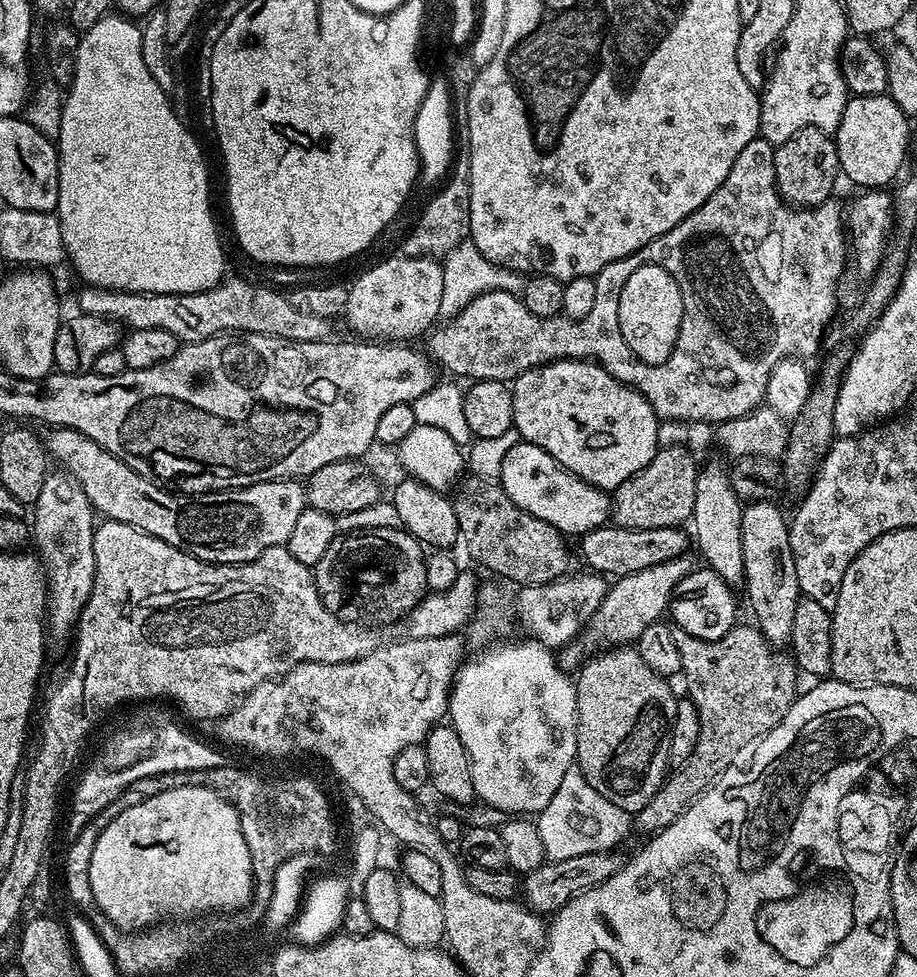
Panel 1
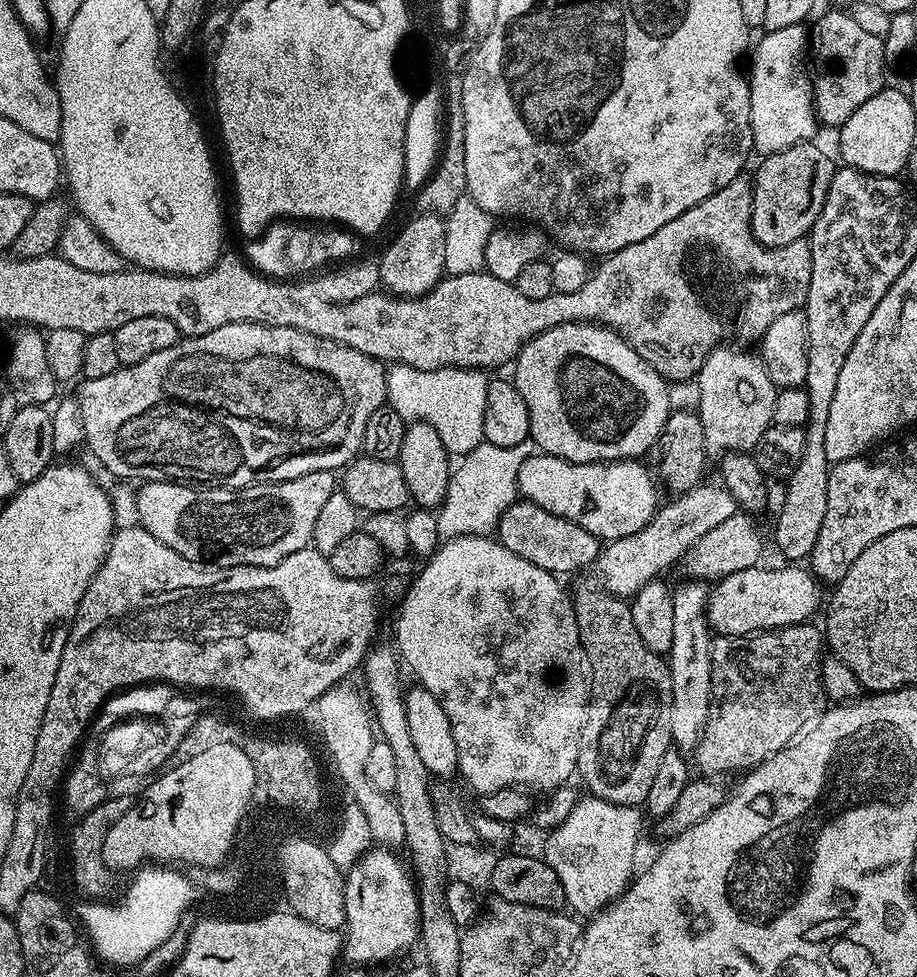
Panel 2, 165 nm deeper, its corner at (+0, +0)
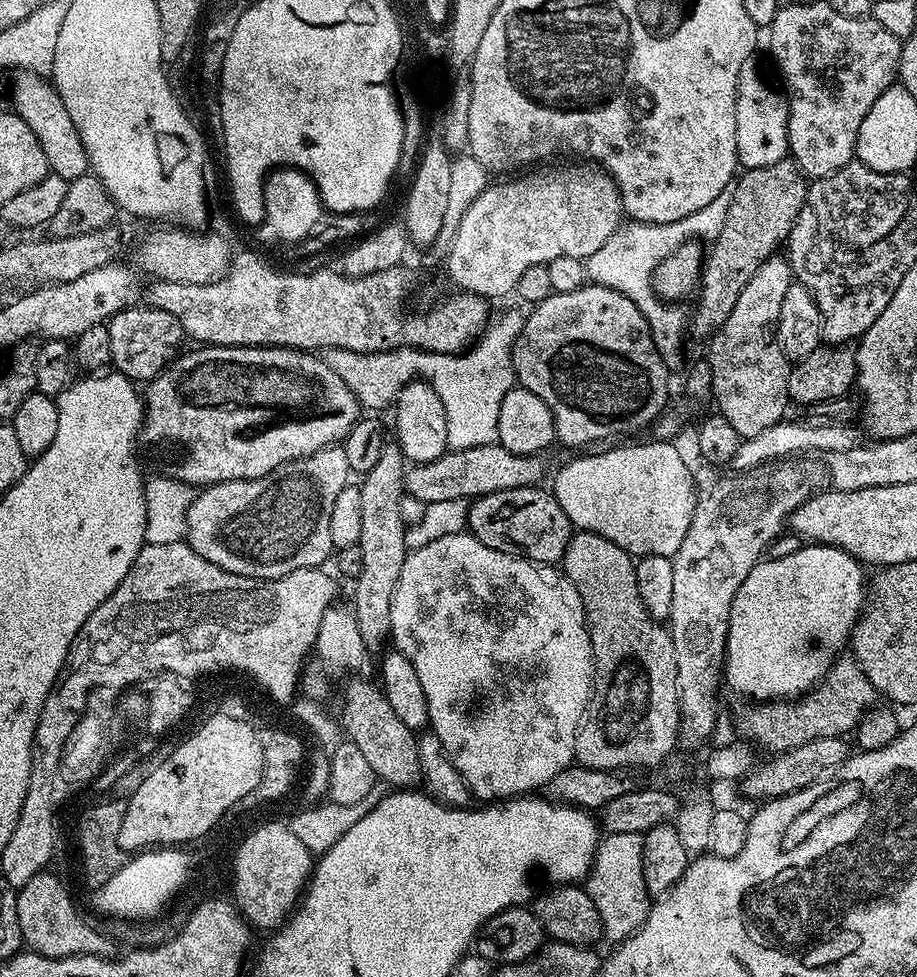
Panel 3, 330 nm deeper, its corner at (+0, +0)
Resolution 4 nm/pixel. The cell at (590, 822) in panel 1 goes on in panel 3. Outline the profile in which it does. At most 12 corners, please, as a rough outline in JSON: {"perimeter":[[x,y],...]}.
{"perimeter":[[610,832],[596,845],[586,890],[605,941],[648,917],[644,838]]}

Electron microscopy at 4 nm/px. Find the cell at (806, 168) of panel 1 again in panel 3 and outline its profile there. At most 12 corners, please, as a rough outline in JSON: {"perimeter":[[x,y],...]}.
{"perimeter":[[795,160],[739,173],[707,249],[690,332],[711,337],[785,243],[809,181]]}

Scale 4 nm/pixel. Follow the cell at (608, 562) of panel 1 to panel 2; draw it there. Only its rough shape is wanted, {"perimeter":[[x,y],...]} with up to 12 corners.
{"perimeter":[[520,498],[500,516],[506,550],[553,574],[591,569],[601,537]]}

